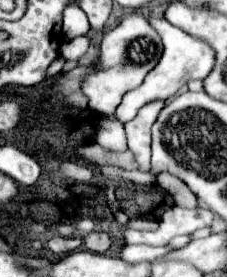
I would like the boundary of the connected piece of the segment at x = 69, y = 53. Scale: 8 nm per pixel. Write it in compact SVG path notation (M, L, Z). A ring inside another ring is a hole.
M80 35L80 37L70 39L70 41L60 49L60 53L62 53L62 57L64 57L66 61L76 61L76 59L80 59L80 57L86 53L88 45L90 45L88 35Z

